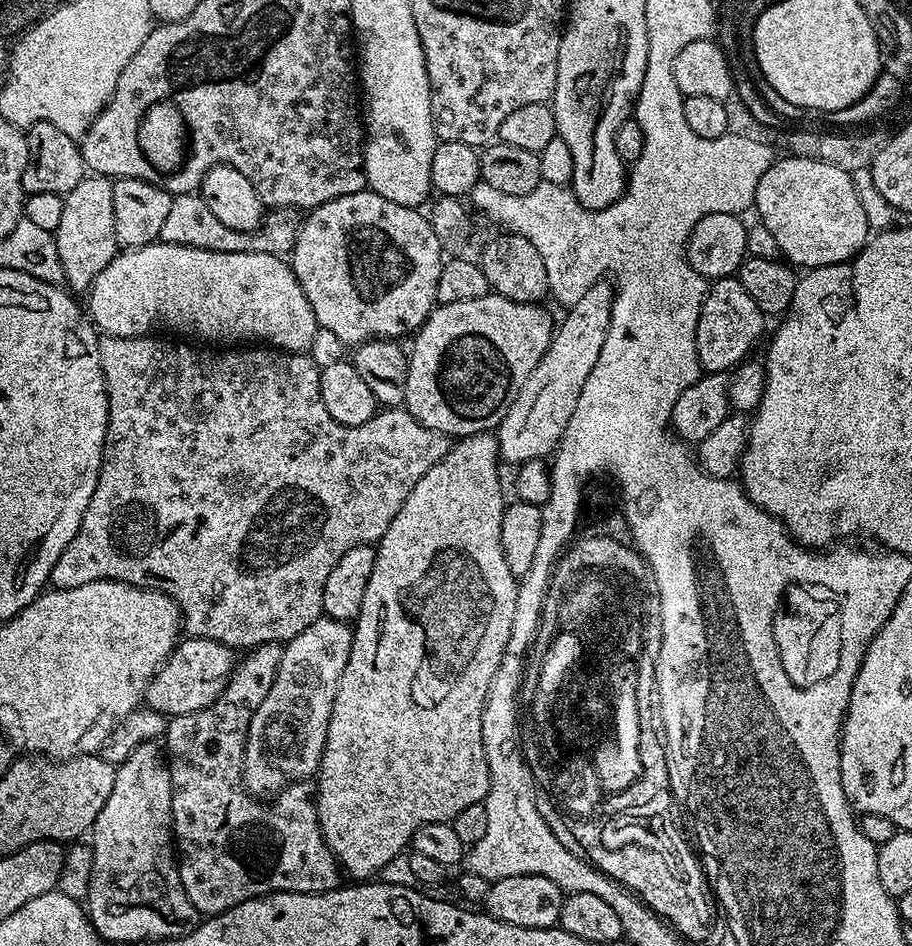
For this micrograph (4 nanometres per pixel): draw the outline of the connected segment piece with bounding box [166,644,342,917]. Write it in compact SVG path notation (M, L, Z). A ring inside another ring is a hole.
M259 644L258 647L251 649L245 655L248 656L245 660L241 659L233 668L232 676L228 679L228 685L214 703L194 714L171 717L166 724L166 741L168 740L166 759L172 779L172 831L174 833L174 848L178 853L180 865L180 881L186 890L186 898L190 898L190 902L194 902L194 906L205 917L216 916L219 912L225 912L234 906L238 906L244 900L253 900L255 896L269 896L272 892L329 892L341 887L342 884L342 880L340 880L342 869L336 863L336 855L330 850L330 846L326 846L326 842L322 838L322 830L316 813L314 788L311 783L291 784L288 788L283 788L282 791L277 792L267 802L253 796L244 787L244 743L250 726L250 718L254 718L258 706L262 706L262 698L266 698L266 694L270 690L283 653L283 647L280 644Z

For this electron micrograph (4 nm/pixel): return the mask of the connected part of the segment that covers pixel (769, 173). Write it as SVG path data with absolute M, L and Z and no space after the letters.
M784 154L773 159L758 182L754 212L760 215L757 216L759 223L764 224L770 234L774 234L774 242L778 242L783 259L804 270L851 260L870 239L866 210L862 210L851 175L838 166L814 162L814 158Z

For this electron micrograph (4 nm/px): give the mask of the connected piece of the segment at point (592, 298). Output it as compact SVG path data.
M604 283L592 284L582 298L565 311L568 313L561 324L559 321L555 325L546 354L542 354L538 366L530 370L530 378L522 382L518 398L510 402L506 418L502 418L499 428L495 429L496 445L505 465L519 466L530 460L548 458L559 448L566 422L570 422L574 406L578 406L582 386L586 386L586 378L590 378L590 370L594 370L594 362L598 362L598 354L602 354L602 345L610 330L614 288L611 283Z

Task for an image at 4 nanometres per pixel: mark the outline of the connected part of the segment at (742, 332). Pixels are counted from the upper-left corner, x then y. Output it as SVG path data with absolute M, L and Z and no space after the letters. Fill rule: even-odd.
M727 276L709 283L696 327L696 353L705 373L728 372L749 355L756 339L764 332L764 311L750 298L746 286L736 276Z

